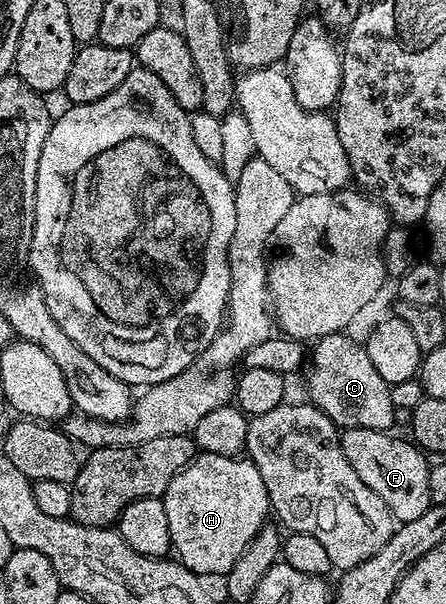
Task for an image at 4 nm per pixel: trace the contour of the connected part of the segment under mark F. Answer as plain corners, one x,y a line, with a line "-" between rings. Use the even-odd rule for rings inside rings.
348,428
341,434
341,447
355,468
355,476
387,504
398,523
416,520
430,508
427,480
430,463
425,463
426,455
412,441
392,438
392,433
371,428

